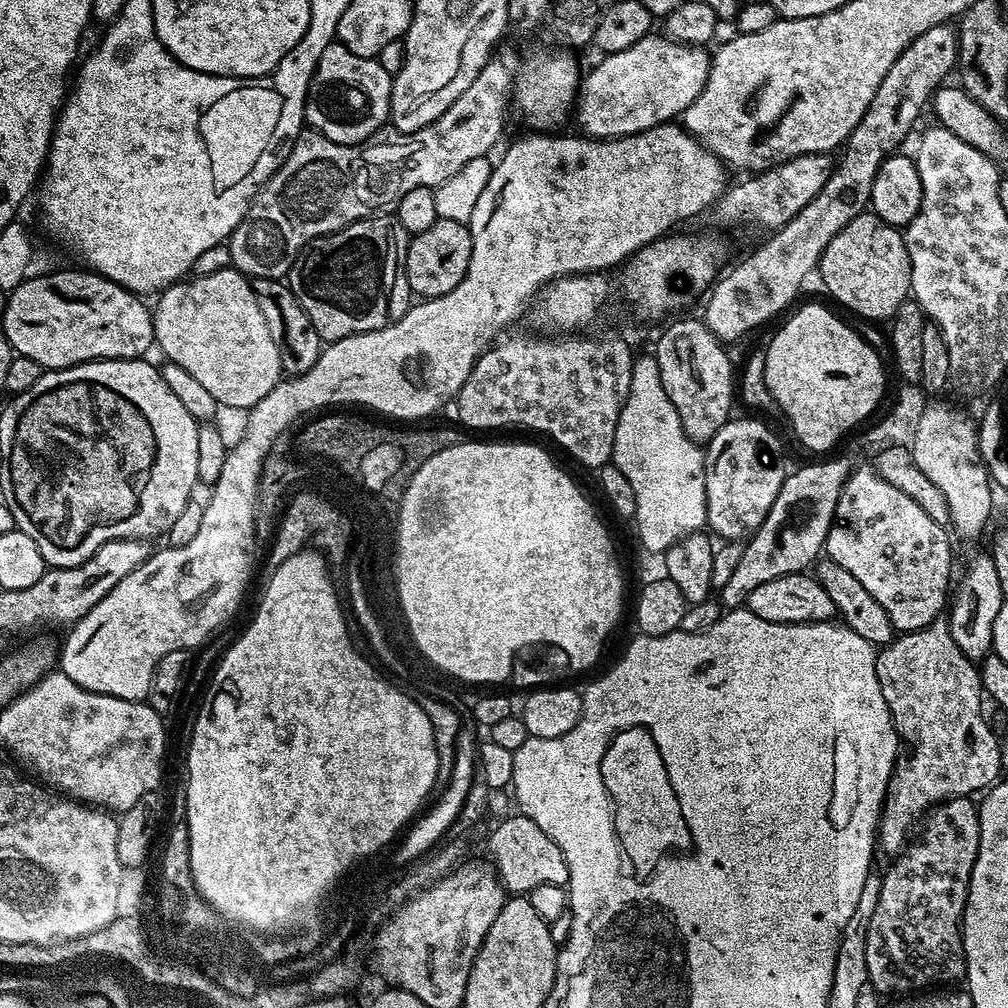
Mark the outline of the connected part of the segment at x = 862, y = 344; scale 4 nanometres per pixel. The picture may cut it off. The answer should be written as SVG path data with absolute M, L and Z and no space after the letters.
M804 304L776 333L772 336L768 348L763 349L766 358L766 386L770 386L770 394L776 399L776 408L784 411L786 419L792 423L792 432L809 448L812 452L820 452L816 454L824 454L827 448L832 448L855 424L860 424L876 407L880 404L880 399L884 396L884 364L880 361L880 356L847 324L844 320L839 320L834 313L828 308L823 308L820 304Z

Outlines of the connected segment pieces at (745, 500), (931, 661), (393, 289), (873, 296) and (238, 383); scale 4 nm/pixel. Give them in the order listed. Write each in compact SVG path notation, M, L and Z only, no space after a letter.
M729 418L722 430L718 430L718 434L714 434L714 438L707 441L704 453L707 527L713 528L724 542L743 541L762 526L766 514L770 514L770 506L774 506L774 498L778 498L778 490L782 490L786 475L784 452L780 449L779 438L760 420L736 419Z
M937 618L933 624L919 628L917 632L897 635L892 643L879 649L876 669L878 682L882 686L882 698L886 698L894 726L903 743L912 744L908 757L905 760L903 757L892 772L888 795L884 798L884 809L880 812L878 848L888 858L895 858L910 843L908 828L915 829L933 806L954 800L957 796L971 797L972 792L983 793L997 783L1002 776L1002 754L1000 736L984 717L986 693L980 682L980 669L954 642L947 619Z
M377 214L366 220L355 220L328 236L319 236L296 257L288 271L286 283L294 298L298 298L302 310L306 310L310 322L314 322L314 330L318 330L321 341L331 342L370 330L382 330L382 326L398 322L398 318L406 314L410 306L410 293L404 267L409 239L410 234L395 218Z
M871 210L861 212L838 231L820 255L819 276L842 307L868 320L891 321L912 290L912 267L903 231L882 222Z
M225 266L220 268L217 272L208 272L205 276L193 275L191 278L185 278L177 283L172 284L170 287L164 289L159 293L158 299L160 300L154 304L154 311L152 312L152 329L156 335L155 343L160 344L162 351L168 355L167 359L171 363L182 366L182 370L187 370L193 378L199 382L206 391L210 393L210 398L216 400L217 405L228 408L244 408L243 410L251 410L254 405L266 398L266 394L270 394L270 390L274 390L274 386L279 384L282 379L282 369L280 367L280 346L276 342L273 329L270 327L270 322L262 314L260 309L260 299L254 294L252 289L252 280L245 276L244 273L239 272L238 269Z

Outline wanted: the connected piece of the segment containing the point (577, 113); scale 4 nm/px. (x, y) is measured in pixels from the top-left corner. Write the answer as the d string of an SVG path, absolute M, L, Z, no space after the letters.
M649 34L643 36L638 42L634 42L634 46L626 46L626 50L618 50L617 52L609 52L600 60L592 69L587 69L586 75L583 77L582 83L578 89L578 95L574 105L574 124L576 124L584 136L593 140L617 140L623 136L630 134L638 134L642 130L650 130L659 124L667 124L675 121L677 118L683 117L684 112L698 98L698 94L702 94L702 86L706 86L706 78L708 77L708 66L710 63L710 52L707 47L697 46L694 44L679 44L677 40L670 40L663 34Z

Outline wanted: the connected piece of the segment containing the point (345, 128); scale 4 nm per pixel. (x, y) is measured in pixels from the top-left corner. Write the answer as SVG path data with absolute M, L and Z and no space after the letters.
M339 42L322 50L304 103L307 127L321 132L330 142L360 144L385 127L390 120L393 73L382 70L379 59L359 56Z

